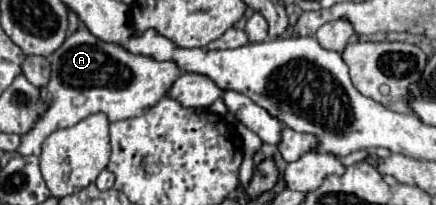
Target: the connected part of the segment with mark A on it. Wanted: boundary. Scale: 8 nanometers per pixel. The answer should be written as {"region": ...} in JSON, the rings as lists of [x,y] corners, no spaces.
{"region":[[[80,27],[74,35],[70,35],[56,53],[50,55],[52,63],[52,77],[46,87],[42,87],[42,97],[46,103],[50,103],[50,109],[44,113],[44,117],[38,119],[34,129],[26,135],[22,135],[22,145],[18,147],[20,155],[40,155],[42,141],[56,129],[72,127],[84,117],[92,113],[106,113],[110,121],[120,121],[136,115],[144,115],[148,109],[152,109],[162,97],[166,97],[172,83],[182,75],[182,69],[174,61],[156,61],[152,57],[134,55],[126,51],[122,45],[106,43],[98,37],[94,37],[86,27]]]}

